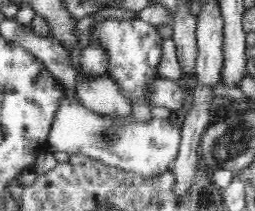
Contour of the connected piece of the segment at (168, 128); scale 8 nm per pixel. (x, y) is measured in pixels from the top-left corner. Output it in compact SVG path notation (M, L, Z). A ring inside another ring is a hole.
M68 88L63 90L64 106L60 106L60 114L56 115L56 126L52 126L52 134L48 134L48 150L84 154L88 158L96 158L108 166L120 167L140 177L156 177L164 173L175 160L181 143L181 129L171 121L150 118L148 122L128 118L107 118L107 116L88 110L80 99L70 95Z

